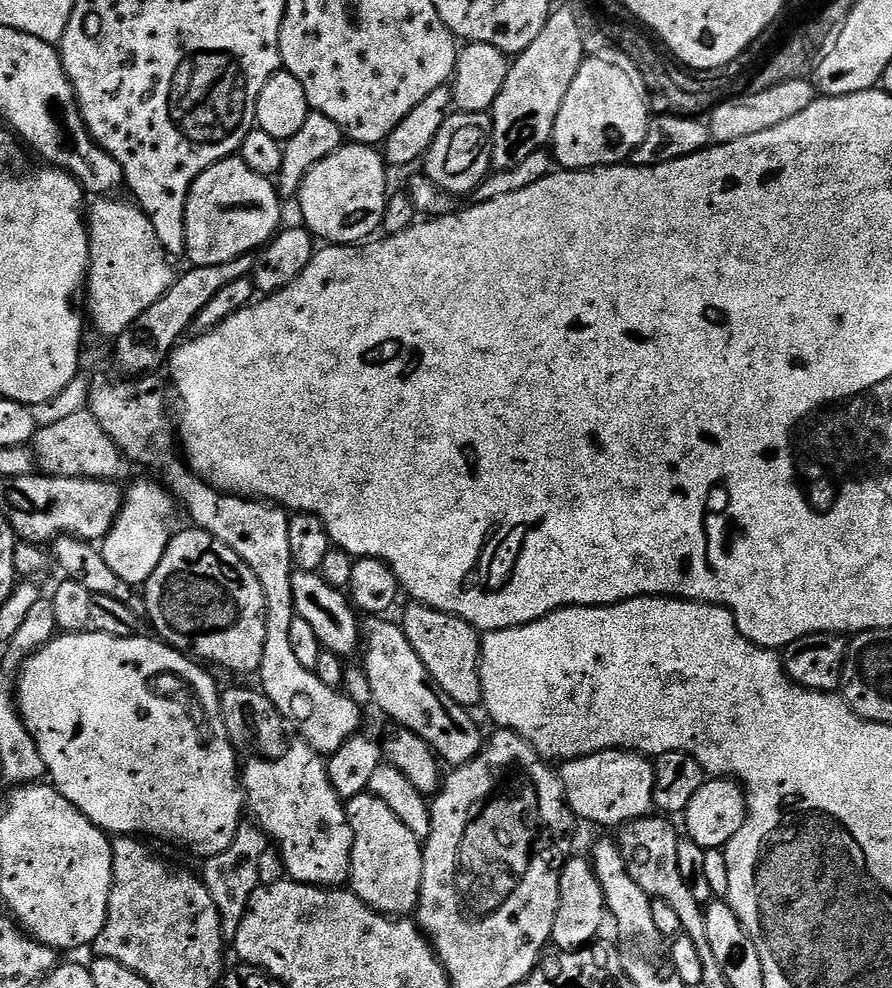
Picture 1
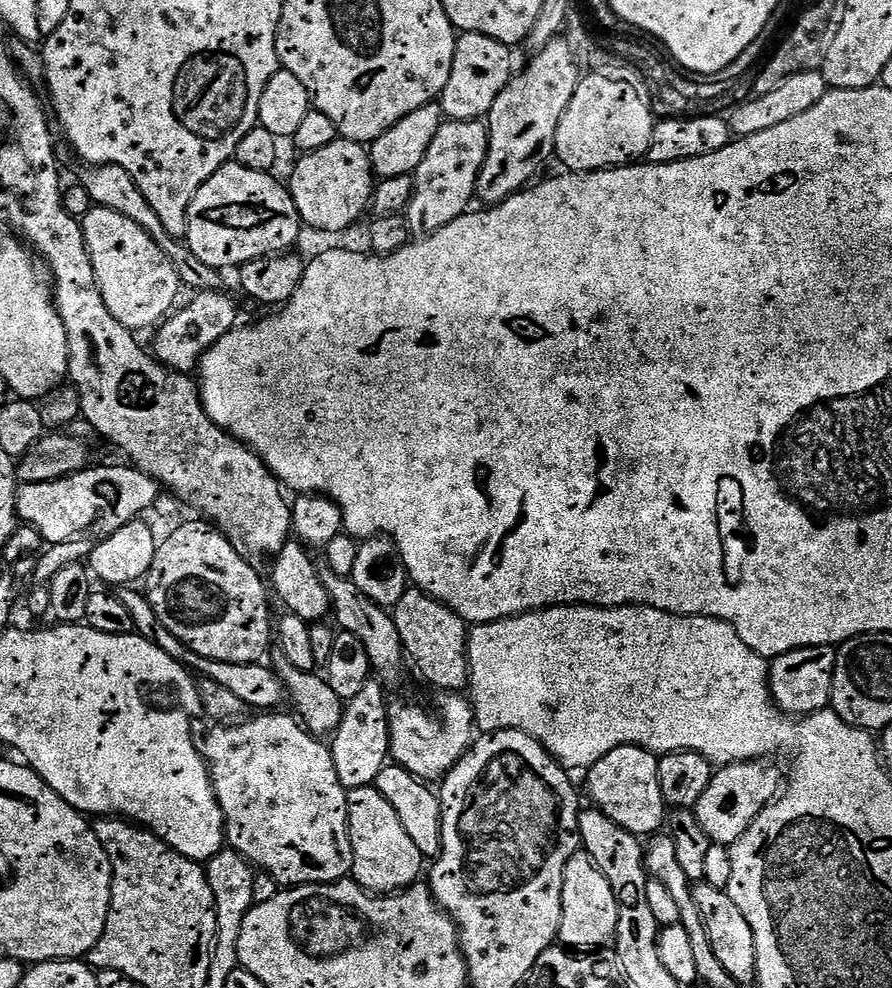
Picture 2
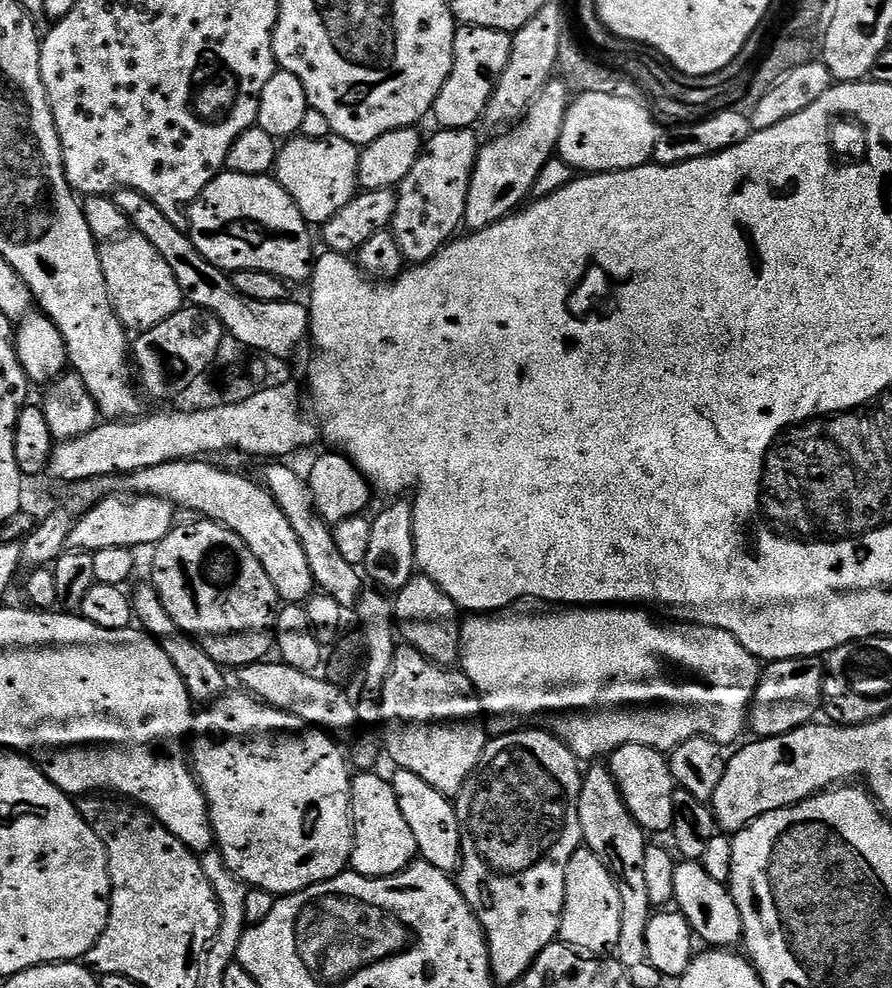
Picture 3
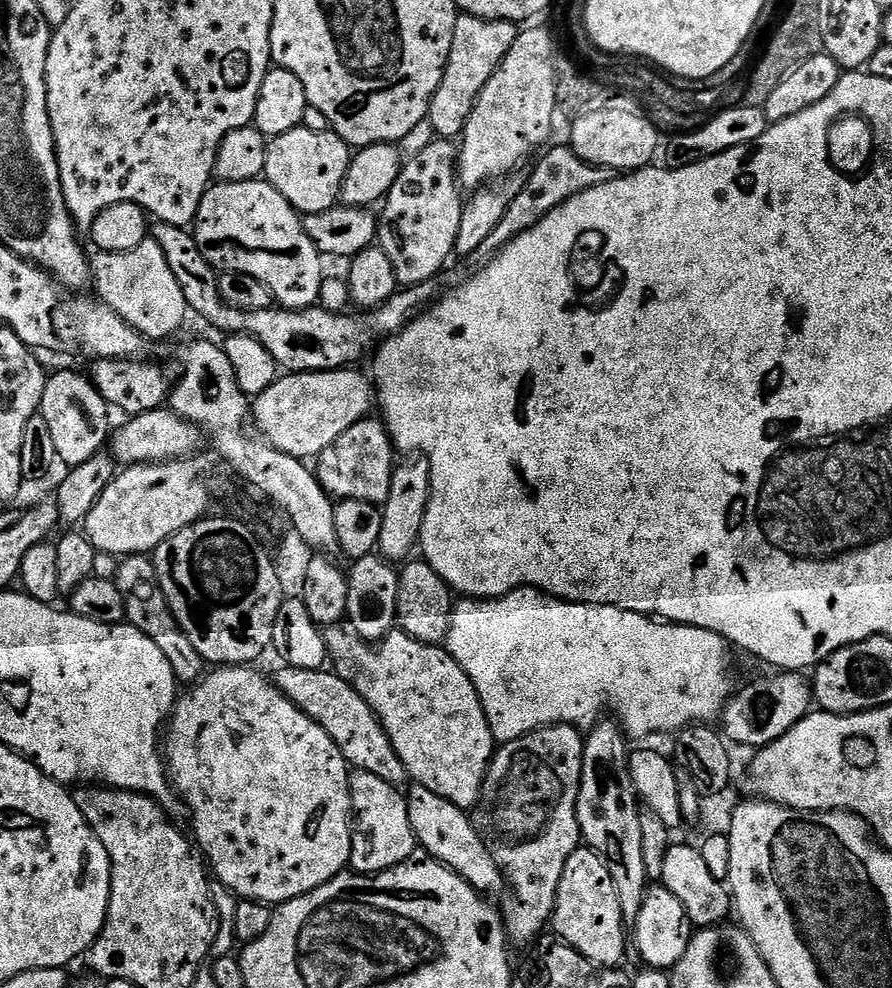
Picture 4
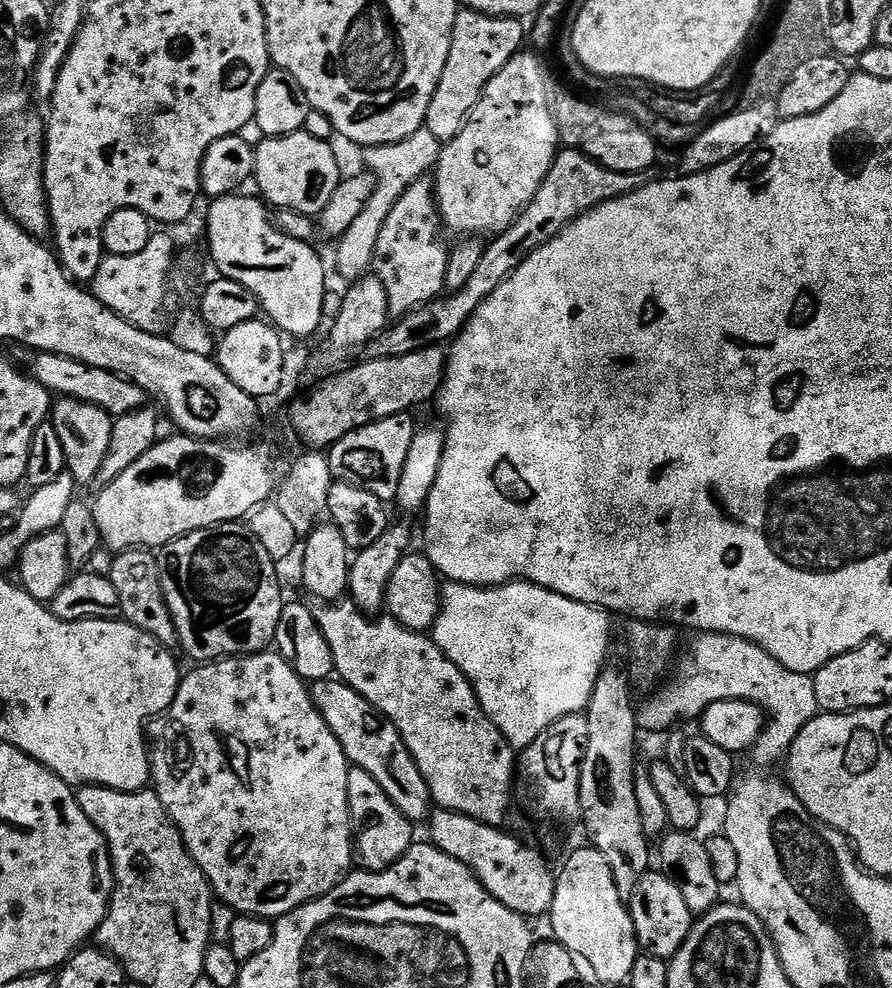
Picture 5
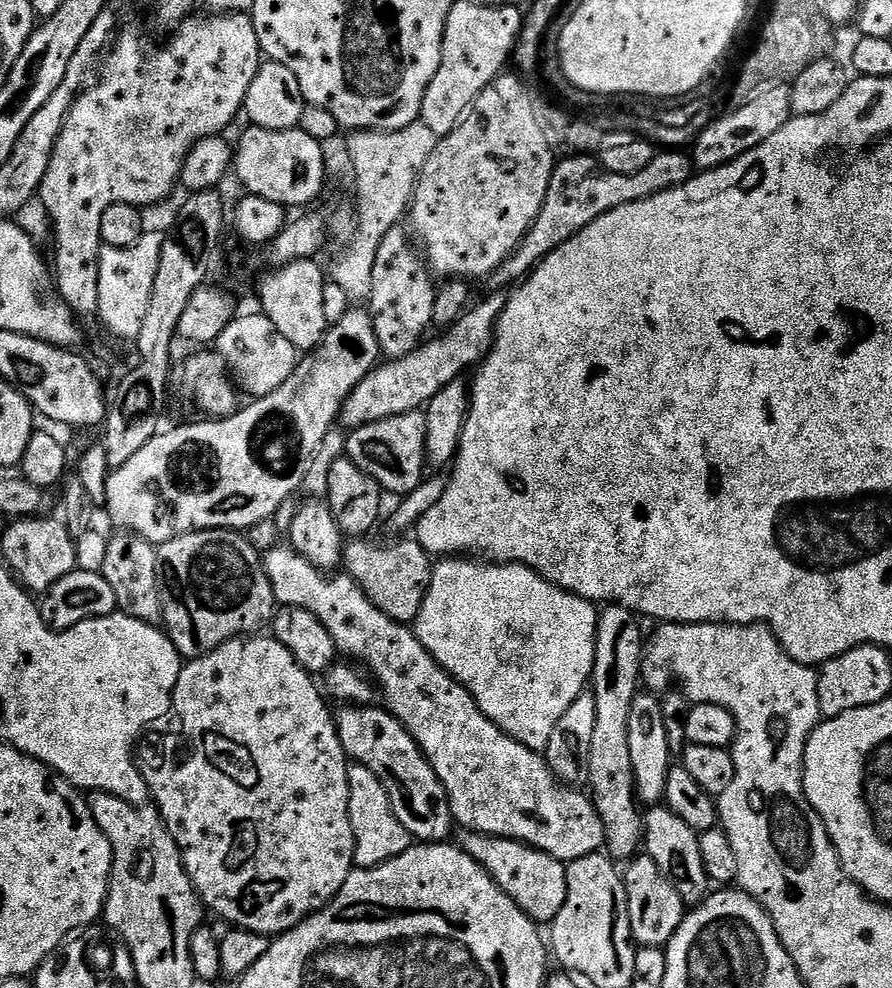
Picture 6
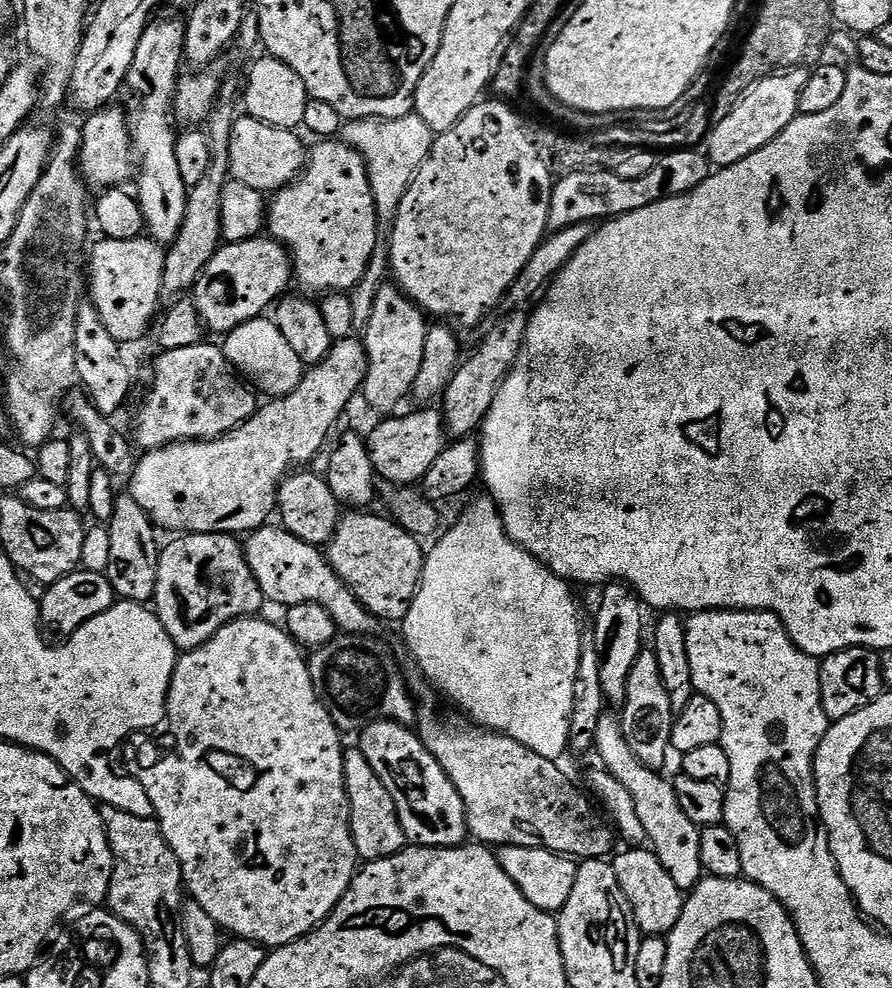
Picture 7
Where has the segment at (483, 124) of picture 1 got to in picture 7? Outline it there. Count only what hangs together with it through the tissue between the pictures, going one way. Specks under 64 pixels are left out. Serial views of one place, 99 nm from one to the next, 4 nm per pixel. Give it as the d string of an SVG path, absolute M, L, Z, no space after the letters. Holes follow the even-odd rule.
M395 283L381 284L371 301L370 322L362 329L362 343L368 351L368 376L364 379L362 400L364 396L374 411L384 412L380 414L392 414L404 399L409 399L418 370L422 370L422 350L430 324L425 313Z

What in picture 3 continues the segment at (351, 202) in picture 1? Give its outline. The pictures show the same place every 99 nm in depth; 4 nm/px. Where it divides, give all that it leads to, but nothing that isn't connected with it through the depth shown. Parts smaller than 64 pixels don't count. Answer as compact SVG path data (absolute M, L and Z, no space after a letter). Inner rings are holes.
M329 134L326 138L306 138L297 135L276 153L274 179L294 198L298 210L309 225L322 226L342 206L346 206L358 194L358 162L361 149L346 138Z

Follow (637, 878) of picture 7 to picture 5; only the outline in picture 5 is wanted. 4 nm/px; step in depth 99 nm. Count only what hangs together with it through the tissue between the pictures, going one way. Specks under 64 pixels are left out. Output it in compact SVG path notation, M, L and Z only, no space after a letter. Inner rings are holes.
M649 870L634 886L626 900L628 912L632 915L637 945L647 955L671 958L684 945L688 931L692 929L694 914L682 898L682 890L659 870Z

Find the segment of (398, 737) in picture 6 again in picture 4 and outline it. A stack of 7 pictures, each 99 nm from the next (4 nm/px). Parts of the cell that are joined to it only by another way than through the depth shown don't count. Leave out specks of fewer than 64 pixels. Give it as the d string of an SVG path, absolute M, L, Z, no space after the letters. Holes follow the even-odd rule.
M288 665L274 675L274 683L284 696L290 698L311 720L318 722L331 738L344 756L347 763L358 769L378 775L383 781L402 786L407 783L408 775L401 759L398 758L389 736L385 734L372 707L365 702L360 694L346 683L336 673L320 669L298 670Z

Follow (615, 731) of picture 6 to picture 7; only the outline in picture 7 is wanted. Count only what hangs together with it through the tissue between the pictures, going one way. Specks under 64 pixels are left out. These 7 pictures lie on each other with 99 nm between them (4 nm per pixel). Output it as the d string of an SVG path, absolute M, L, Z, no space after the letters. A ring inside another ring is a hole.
M613 582L603 589L600 609L596 612L596 653L600 655L599 674L602 678L604 699L609 705L620 706L626 698L626 682L634 662L646 644L642 601L627 584Z

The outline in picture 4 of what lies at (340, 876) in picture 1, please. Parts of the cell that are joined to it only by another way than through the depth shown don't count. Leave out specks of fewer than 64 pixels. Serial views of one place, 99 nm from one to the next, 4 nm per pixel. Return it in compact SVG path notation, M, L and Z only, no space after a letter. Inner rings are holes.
M220 666L209 671L191 690L177 699L170 713L170 727L166 732L166 743L162 752L171 783L183 801L192 811L192 832L195 843L210 869L211 875L224 884L240 900L259 900L262 904L279 906L288 900L298 898L326 882L330 882L349 867L352 859L352 789L350 787L350 765L334 739L318 724L311 720L298 706L279 691L271 679L248 668L252 666Z

